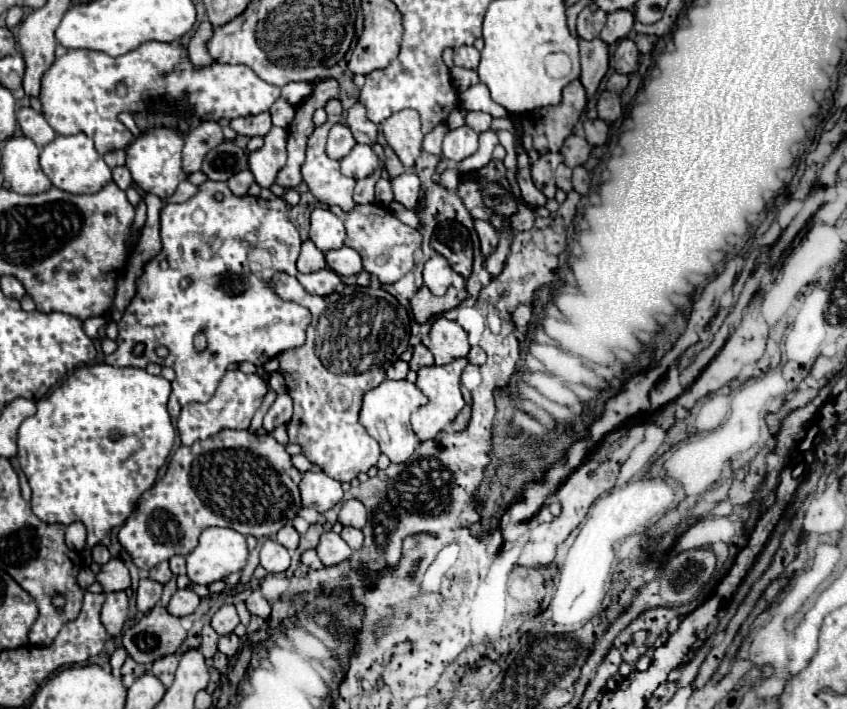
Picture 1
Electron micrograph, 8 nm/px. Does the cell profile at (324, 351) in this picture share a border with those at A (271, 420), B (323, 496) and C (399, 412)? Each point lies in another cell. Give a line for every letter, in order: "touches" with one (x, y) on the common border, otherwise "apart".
A: touches (292, 404)
B: touches (331, 476)
C: touches (360, 421)

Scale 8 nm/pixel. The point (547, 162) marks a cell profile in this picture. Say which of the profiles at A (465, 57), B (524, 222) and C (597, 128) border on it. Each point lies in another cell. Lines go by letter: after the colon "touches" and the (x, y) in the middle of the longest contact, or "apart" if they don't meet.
A: apart
B: apart
C: apart

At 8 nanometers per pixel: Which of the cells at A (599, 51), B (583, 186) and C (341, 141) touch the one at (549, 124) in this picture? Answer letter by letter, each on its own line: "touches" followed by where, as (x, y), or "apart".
A: touches (584, 90)
B: apart
C: apart

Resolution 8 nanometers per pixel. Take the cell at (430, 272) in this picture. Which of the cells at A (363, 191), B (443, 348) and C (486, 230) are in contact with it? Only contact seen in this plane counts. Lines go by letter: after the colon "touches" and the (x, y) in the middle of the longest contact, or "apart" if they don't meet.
A: apart
B: apart
C: apart

